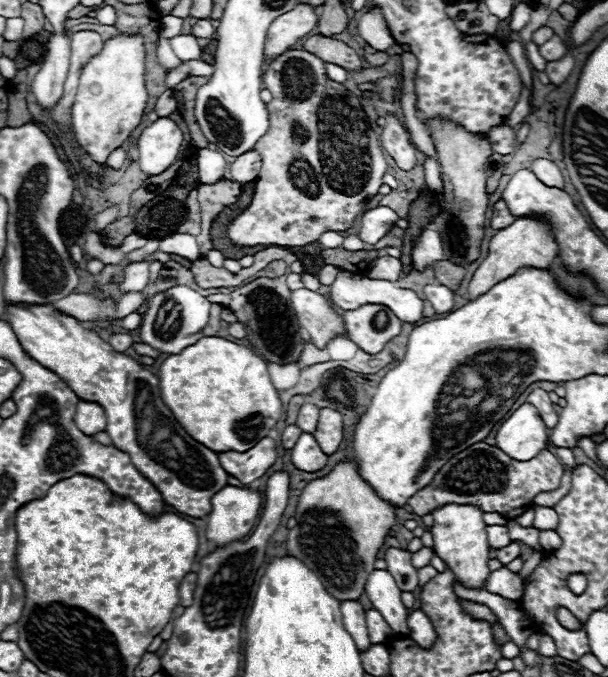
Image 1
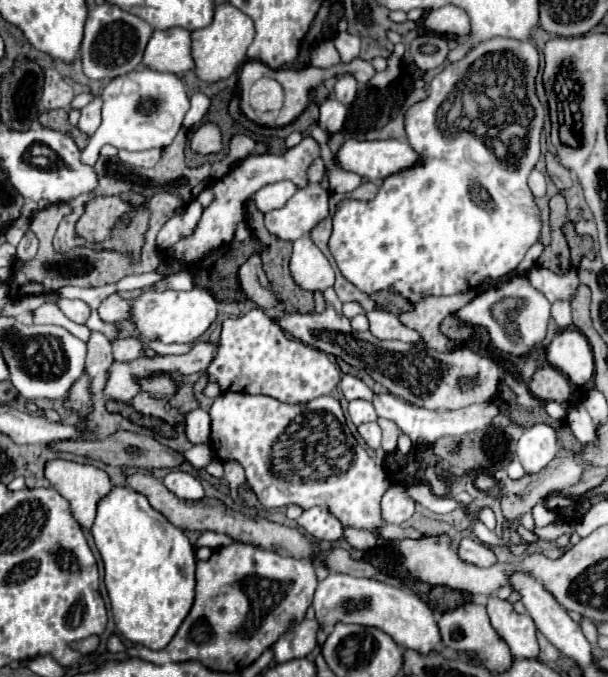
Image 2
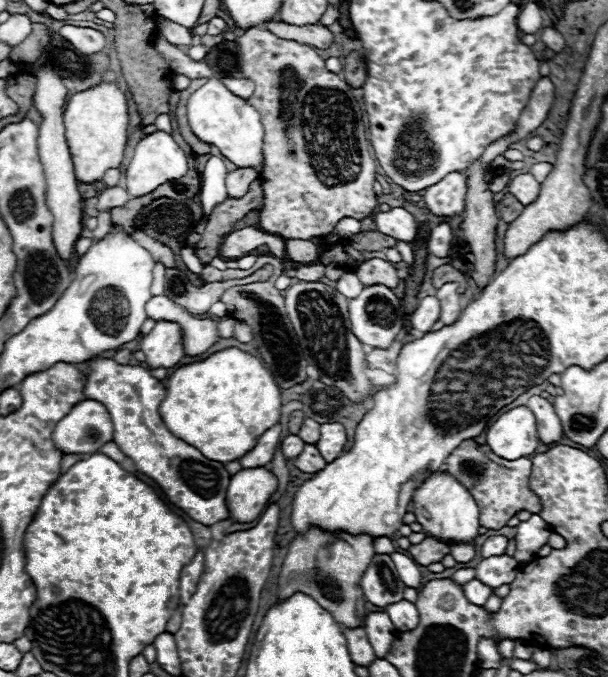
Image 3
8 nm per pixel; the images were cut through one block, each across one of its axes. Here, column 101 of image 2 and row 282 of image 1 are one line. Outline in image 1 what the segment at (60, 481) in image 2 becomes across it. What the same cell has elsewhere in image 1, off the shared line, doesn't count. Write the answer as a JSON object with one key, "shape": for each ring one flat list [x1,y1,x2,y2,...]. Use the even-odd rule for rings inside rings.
{"shape":[[518,218,512,226,500,230,490,240,488,256,478,266,478,270,474,272,474,276,472,276,472,280,468,284,466,298,476,300,478,296,486,294,498,282,514,276,520,268,548,268,554,262,556,254,558,254,558,244,554,242,554,236,552,236,550,228,544,222,530,220,530,218]]}

